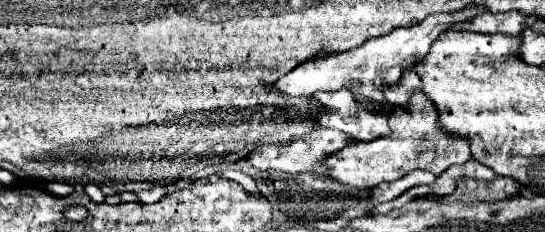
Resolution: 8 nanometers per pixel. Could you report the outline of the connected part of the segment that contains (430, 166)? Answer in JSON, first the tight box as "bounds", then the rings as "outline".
{"bounds":[323,93,471,189],"outline":[[[423,93],[411,95],[409,113],[405,113],[399,107],[393,109],[393,113],[389,115],[389,129],[391,129],[389,135],[381,135],[379,139],[373,139],[369,143],[343,147],[341,151],[335,151],[327,159],[323,159],[323,165],[327,167],[325,175],[349,187],[369,189],[369,187],[379,185],[381,181],[401,179],[409,171],[415,171],[415,169],[441,175],[449,165],[455,165],[455,163],[461,165],[471,157],[471,149],[467,147],[467,141],[447,137],[443,135],[443,131],[437,131],[435,107],[427,103],[427,97]]]}

